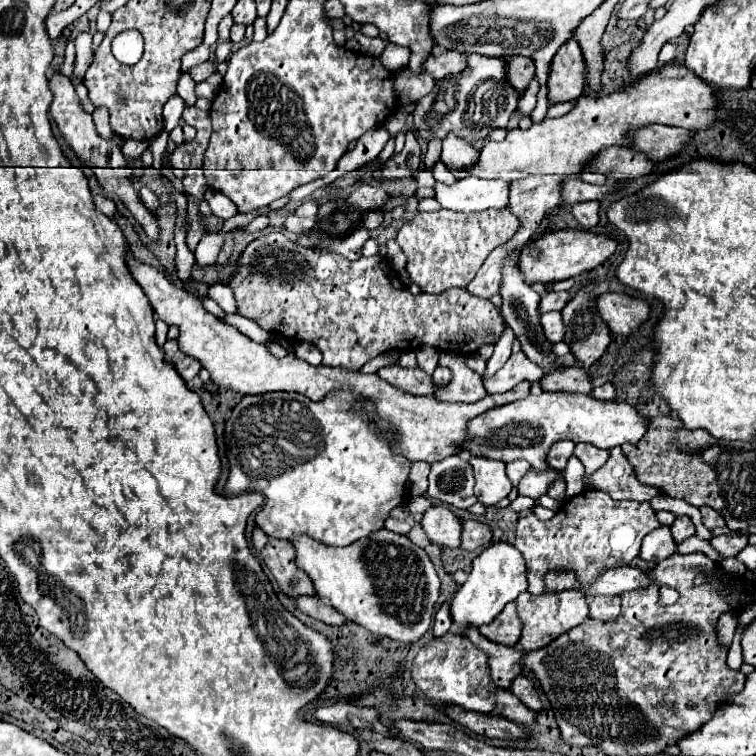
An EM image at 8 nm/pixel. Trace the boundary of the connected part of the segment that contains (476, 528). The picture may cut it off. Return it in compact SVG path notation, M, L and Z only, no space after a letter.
M474 519L462 521L462 543L460 543L462 549L472 551L476 547L484 547L490 543L490 539L492 539L492 531L488 525Z

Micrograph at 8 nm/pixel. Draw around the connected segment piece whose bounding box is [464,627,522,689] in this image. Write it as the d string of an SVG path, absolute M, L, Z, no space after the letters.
M466 627L464 635L488 655L488 665L490 665L490 677L492 683L496 687L510 687L510 679L514 679L516 675L522 673L520 667L520 657L522 651L516 647L506 647L506 645L498 645L492 643L490 639L486 639L484 635L480 635L480 631L476 627Z

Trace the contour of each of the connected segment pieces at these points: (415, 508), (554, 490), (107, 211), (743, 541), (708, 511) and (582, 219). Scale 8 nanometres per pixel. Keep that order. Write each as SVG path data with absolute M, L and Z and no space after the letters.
M412 496L408 503L409 511L416 521L419 521L424 511L426 511L426 509L430 508L432 505L433 503L423 496Z
M558 477L556 481L550 483L550 487L548 487L548 495L550 495L552 499L562 501L562 499L564 499L564 493L566 493L566 481L564 481L562 477Z
M94 195L94 205L96 205L96 209L98 209L100 213L104 213L104 215L108 215L108 217L112 217L114 211L116 211L114 201L108 199L108 197L104 197L104 195Z
M720 535L720 537L712 537L710 545L722 555L722 557L734 557L738 551L742 551L748 545L748 537L744 535L736 535L736 537L728 537L728 535Z
M700 507L700 513L702 513L702 523L708 527L708 529L714 529L714 527L722 527L724 525L724 519L718 511L714 511L712 507Z
M586 201L572 205L572 215L582 229L592 229L598 223L598 201Z

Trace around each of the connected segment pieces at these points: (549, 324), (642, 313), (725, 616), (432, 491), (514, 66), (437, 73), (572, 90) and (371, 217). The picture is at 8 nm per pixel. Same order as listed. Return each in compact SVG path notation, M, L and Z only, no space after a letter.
M558 311L554 313L542 313L540 317L540 325L544 329L544 335L550 343L558 343L562 341L562 335L564 335L564 325L562 325L562 317Z
M602 293L596 299L596 307L610 331L618 335L630 335L650 313L650 307L642 299L624 293Z
M732 611L722 613L722 617L718 619L718 625L716 625L716 637L722 647L728 649L732 645L736 625L738 625L738 619L736 619L736 615L732 615Z
M450 455L438 463L432 463L428 497L452 505L456 509L468 509L478 499L474 495L474 475L468 459L462 455Z
M510 57L506 59L508 63L508 75L510 75L510 83L514 83L514 87L518 87L518 91L522 93L528 83L534 79L534 61L530 57Z
M444 51L440 55L430 55L422 69L424 73L430 73L434 79L444 79L448 75L456 75L466 67L466 55L458 55L456 51Z
M568 39L552 59L550 79L548 79L548 99L552 103L574 101L582 93L582 71L584 57L578 47L578 41Z
M366 211L364 215L364 225L369 230L378 228L382 221L384 221L384 215L380 211Z

